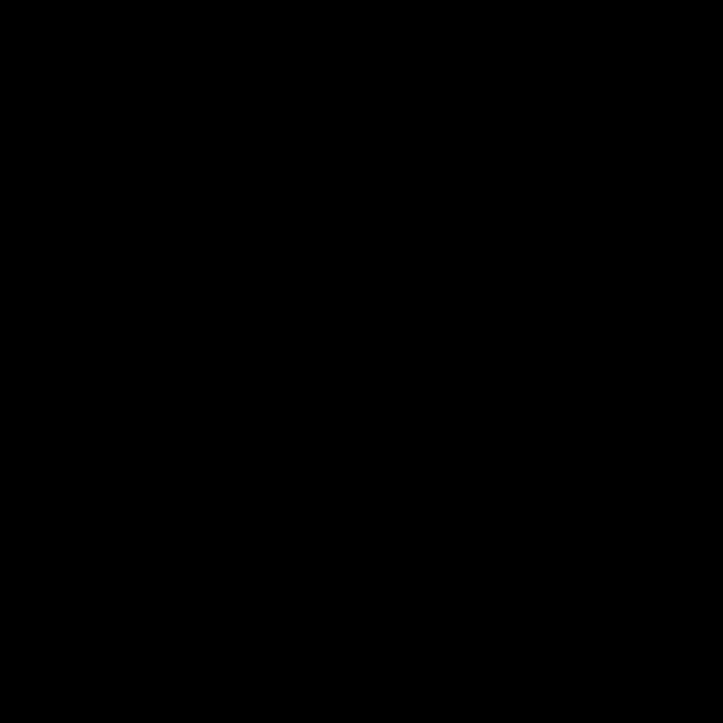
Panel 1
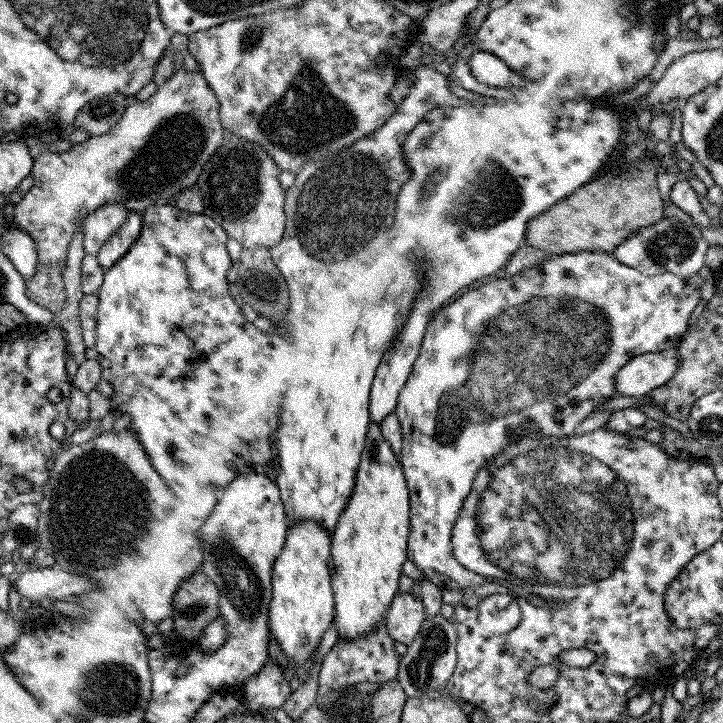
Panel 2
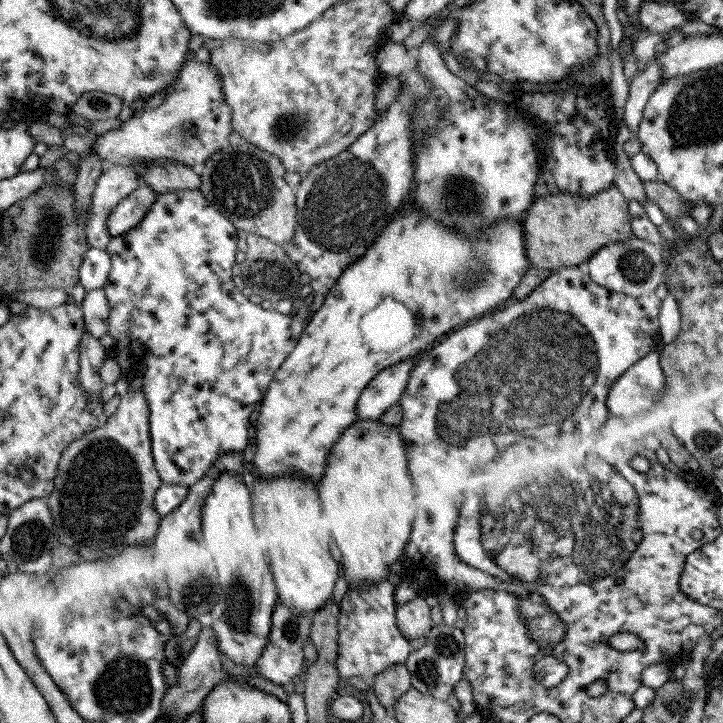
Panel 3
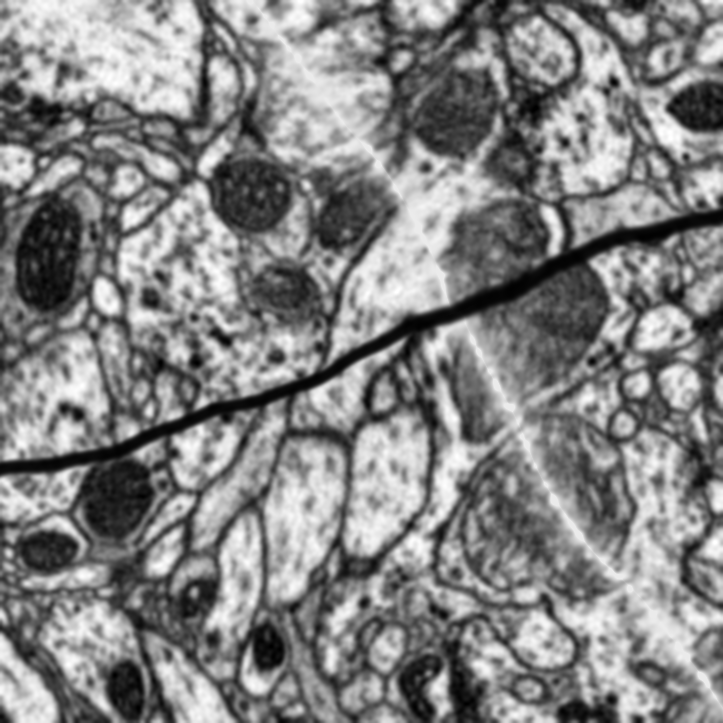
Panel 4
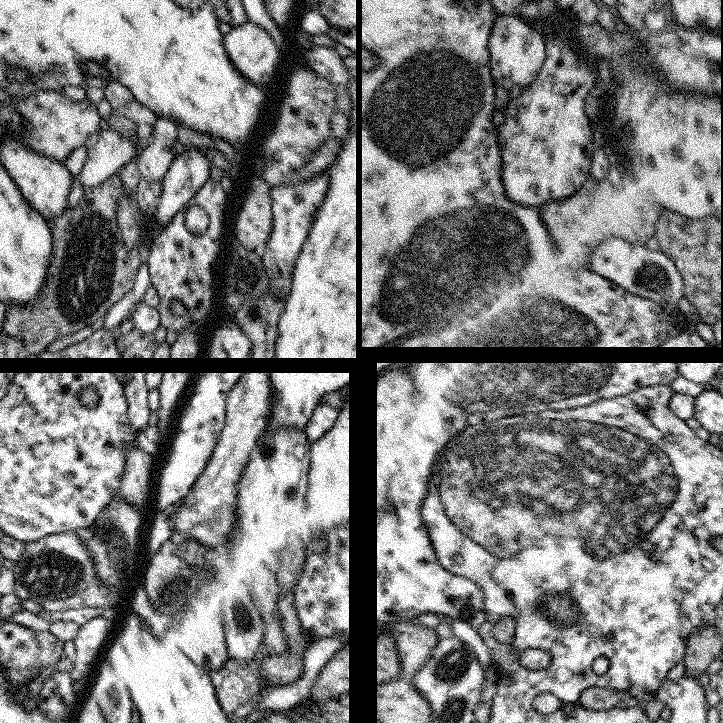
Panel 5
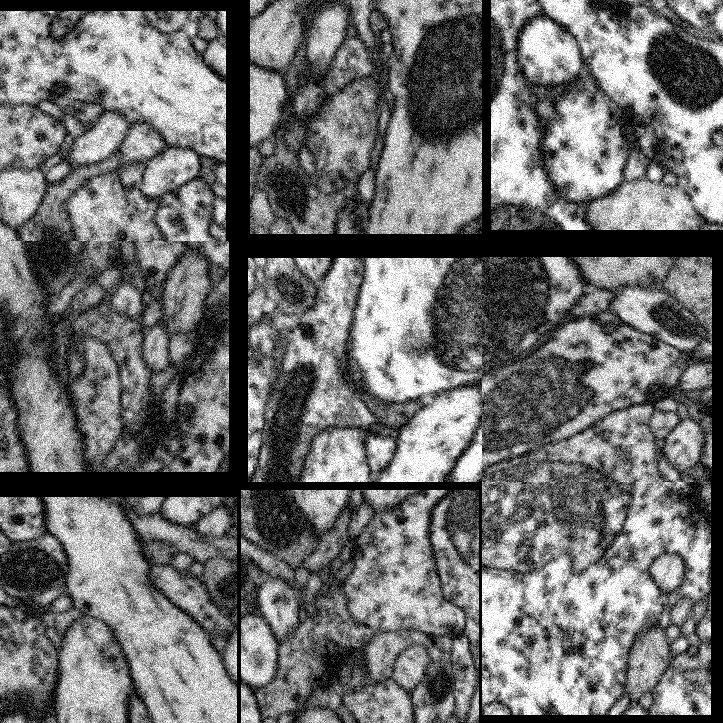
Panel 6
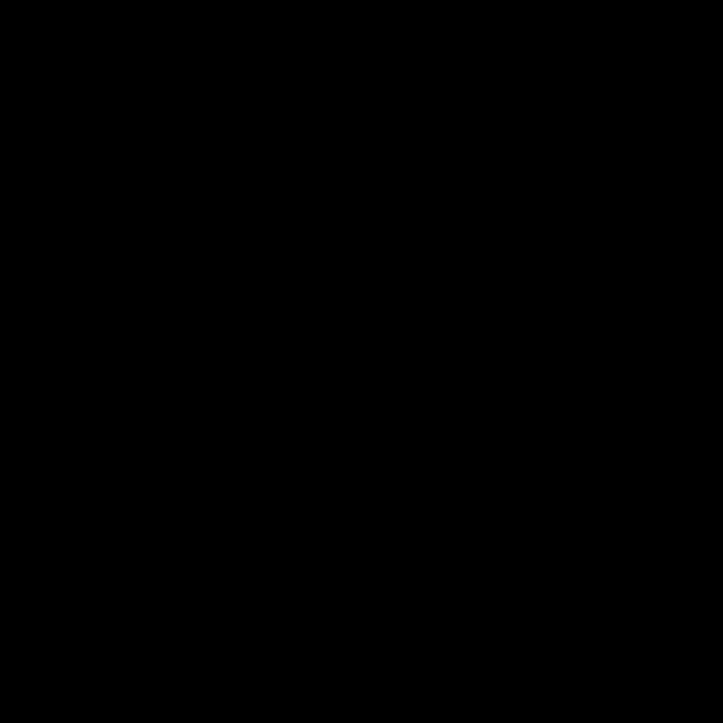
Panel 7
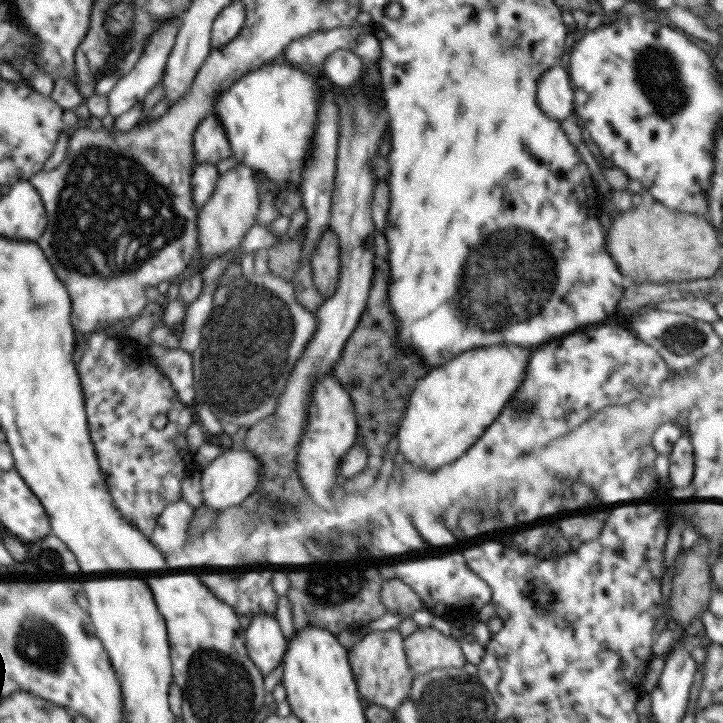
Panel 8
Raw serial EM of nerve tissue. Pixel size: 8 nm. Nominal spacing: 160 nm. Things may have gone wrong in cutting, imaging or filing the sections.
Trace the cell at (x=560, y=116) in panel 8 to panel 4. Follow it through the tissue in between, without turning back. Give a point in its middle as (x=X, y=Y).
(x=536, y=49)

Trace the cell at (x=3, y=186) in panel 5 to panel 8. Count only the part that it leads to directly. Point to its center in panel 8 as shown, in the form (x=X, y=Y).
(x=26, y=324)

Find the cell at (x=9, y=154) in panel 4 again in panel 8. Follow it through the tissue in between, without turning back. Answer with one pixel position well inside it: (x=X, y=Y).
(x=21, y=214)

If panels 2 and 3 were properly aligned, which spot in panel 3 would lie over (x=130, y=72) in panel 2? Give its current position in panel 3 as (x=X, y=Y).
(x=132, y=65)

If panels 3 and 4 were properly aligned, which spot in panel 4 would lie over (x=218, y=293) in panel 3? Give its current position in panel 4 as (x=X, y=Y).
(x=227, y=306)

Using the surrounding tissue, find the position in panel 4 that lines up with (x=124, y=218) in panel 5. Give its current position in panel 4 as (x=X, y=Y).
(x=93, y=209)

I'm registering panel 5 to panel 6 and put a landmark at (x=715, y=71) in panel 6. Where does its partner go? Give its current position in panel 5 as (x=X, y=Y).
(x=662, y=57)

